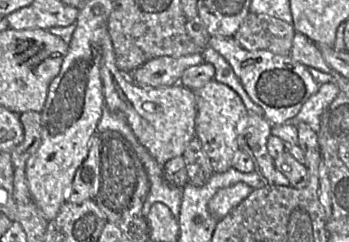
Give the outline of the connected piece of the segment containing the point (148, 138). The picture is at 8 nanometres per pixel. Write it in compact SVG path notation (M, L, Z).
M108 30L102 39L101 49L101 79L105 107L124 118L137 140L161 166L174 157L182 155L196 136L197 109L194 91L179 82L158 88L136 84L130 74L118 69Z

